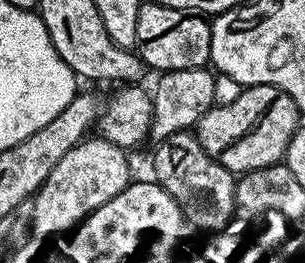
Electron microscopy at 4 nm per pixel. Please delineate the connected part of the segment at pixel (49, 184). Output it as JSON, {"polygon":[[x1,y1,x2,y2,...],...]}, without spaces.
{"polygon":[[84,138,77,146,73,146,73,150,69,150,69,154,65,154,65,158,61,158,61,162,53,166,53,170,49,170,45,182,35,192,33,203,30,205,31,212,29,211,29,228,34,235,36,232,39,236,59,236,70,228,71,231,78,229,83,220,89,214,93,214,93,210,105,206,109,198,117,198,117,194,121,194,121,190,125,190,127,185,132,183,133,175,131,176,131,164,127,161,128,153,108,140,91,139]]}

